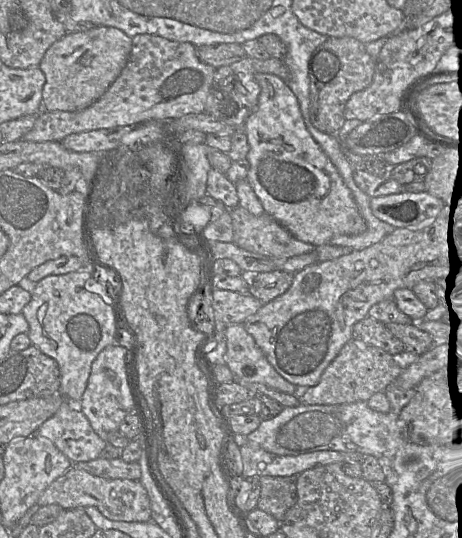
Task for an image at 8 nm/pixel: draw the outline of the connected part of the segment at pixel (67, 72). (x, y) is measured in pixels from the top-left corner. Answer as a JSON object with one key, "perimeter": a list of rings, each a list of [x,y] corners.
{"perimeter":[[[98,26],[68,32],[47,49],[38,66],[46,78],[42,110],[75,112],[90,106],[120,75],[131,49],[132,38],[114,27]]]}

